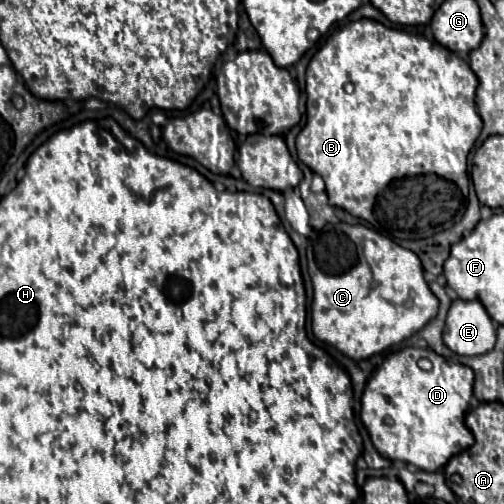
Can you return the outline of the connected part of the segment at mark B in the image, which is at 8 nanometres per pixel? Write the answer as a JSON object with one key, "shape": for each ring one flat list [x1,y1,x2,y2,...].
{"shape":[[361,18,349,22,341,30,333,32,327,44,313,56,307,66,307,124,297,136,297,156,303,164,307,164,313,172,317,172,325,180,325,192,329,196,331,206,339,206,349,214,367,220,379,234,391,240,413,240,413,238,429,238,441,230,451,228,455,222,461,220,465,206,467,206,467,190,469,190,470,175,468,173,467,154,473,148,479,132,481,132,481,118,475,108,475,90,477,90,477,76,451,50,445,50,437,42,429,42,423,36,409,34,403,30,387,28,377,20]]}

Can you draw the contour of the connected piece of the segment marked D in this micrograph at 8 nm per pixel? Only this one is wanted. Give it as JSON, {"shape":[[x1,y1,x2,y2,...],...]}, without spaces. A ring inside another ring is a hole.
{"shape":[[403,348,391,352,383,364,369,378,363,398,361,398,361,420,369,430,369,436,379,450,381,456,389,460,401,460,407,464,415,464,421,470,433,472,447,464,447,460,463,450,467,450,475,440,469,428,465,426,465,412,470,408,473,397,474,372,463,364,453,364,447,358,431,352,429,348],[419,358,433,360,433,370,425,372,417,366]]}

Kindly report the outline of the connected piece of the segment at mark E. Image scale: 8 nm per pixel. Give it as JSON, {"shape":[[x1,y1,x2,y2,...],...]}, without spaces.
{"shape":[[453,300,443,328,443,342,463,356,485,354,496,343,496,327,479,300]]}

